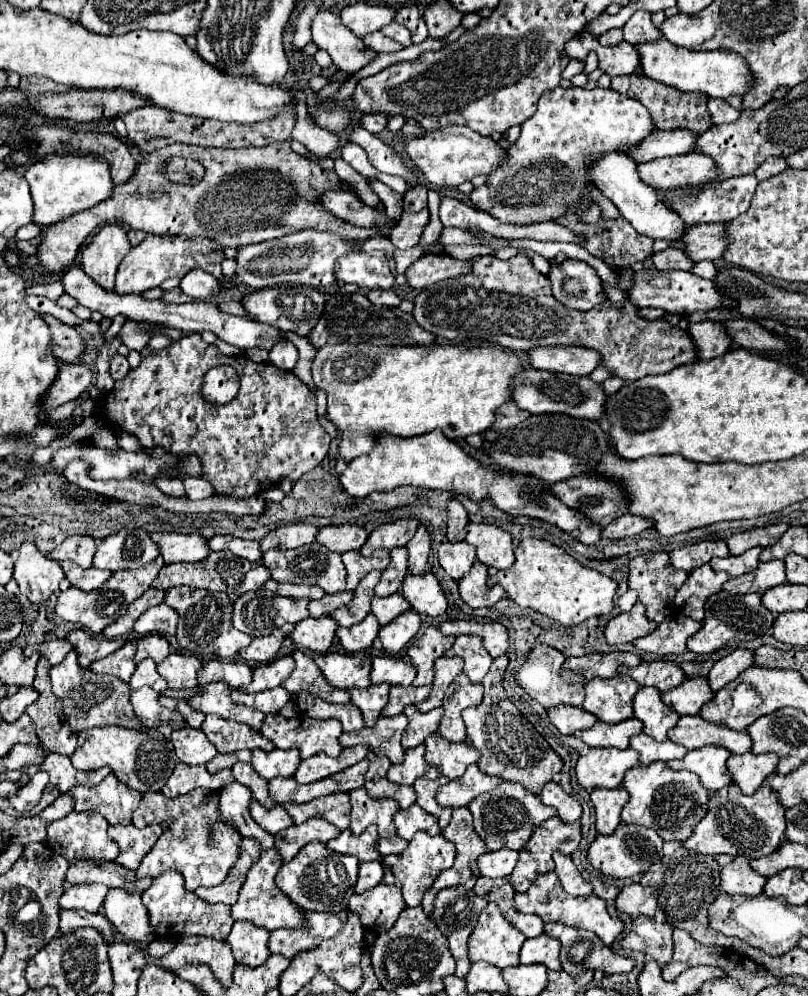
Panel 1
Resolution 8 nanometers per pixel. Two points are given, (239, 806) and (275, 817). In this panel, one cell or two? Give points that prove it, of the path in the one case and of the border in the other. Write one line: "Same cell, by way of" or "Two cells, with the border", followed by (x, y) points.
Two cells, with the border (253, 799), (249, 806), (251, 818), (273, 836)

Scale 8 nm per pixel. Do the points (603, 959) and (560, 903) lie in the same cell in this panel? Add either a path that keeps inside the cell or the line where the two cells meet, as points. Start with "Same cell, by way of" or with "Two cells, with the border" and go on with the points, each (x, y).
Two cells, with the border (544, 923), (558, 922), (567, 926), (590, 930), (597, 934), (607, 946), (611, 947)

